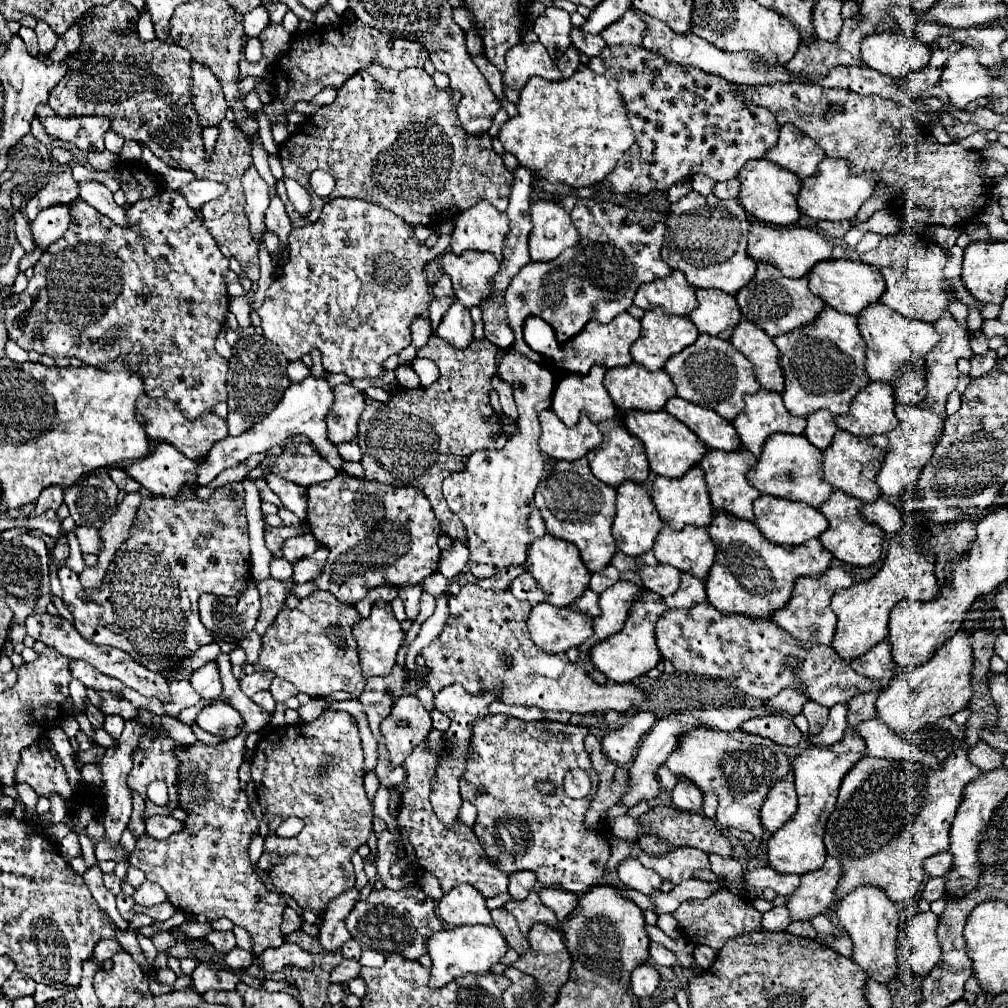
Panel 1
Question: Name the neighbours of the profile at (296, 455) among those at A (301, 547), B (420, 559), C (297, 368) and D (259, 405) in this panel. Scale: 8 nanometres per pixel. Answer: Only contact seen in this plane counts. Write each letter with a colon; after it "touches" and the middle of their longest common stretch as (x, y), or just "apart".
A: apart
B: touches (324, 481)
C: apart
D: apart

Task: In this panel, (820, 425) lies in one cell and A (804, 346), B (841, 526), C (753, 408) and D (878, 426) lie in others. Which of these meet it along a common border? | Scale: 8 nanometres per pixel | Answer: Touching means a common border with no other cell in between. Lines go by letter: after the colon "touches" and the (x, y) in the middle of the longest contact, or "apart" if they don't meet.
A: touches (822, 409)
B: apart
C: touches (805, 426)
D: touches (835, 422)

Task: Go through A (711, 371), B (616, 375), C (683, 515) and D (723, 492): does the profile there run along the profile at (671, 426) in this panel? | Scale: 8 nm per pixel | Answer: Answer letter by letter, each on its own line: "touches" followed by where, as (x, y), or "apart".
A: apart
B: touches (642, 409)
C: touches (680, 475)
D: touches (703, 456)

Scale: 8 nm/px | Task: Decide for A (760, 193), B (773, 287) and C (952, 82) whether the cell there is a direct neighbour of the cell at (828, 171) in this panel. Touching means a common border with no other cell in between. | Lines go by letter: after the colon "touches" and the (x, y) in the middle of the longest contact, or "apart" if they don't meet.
A: touches (797, 198)
B: apart
C: apart

